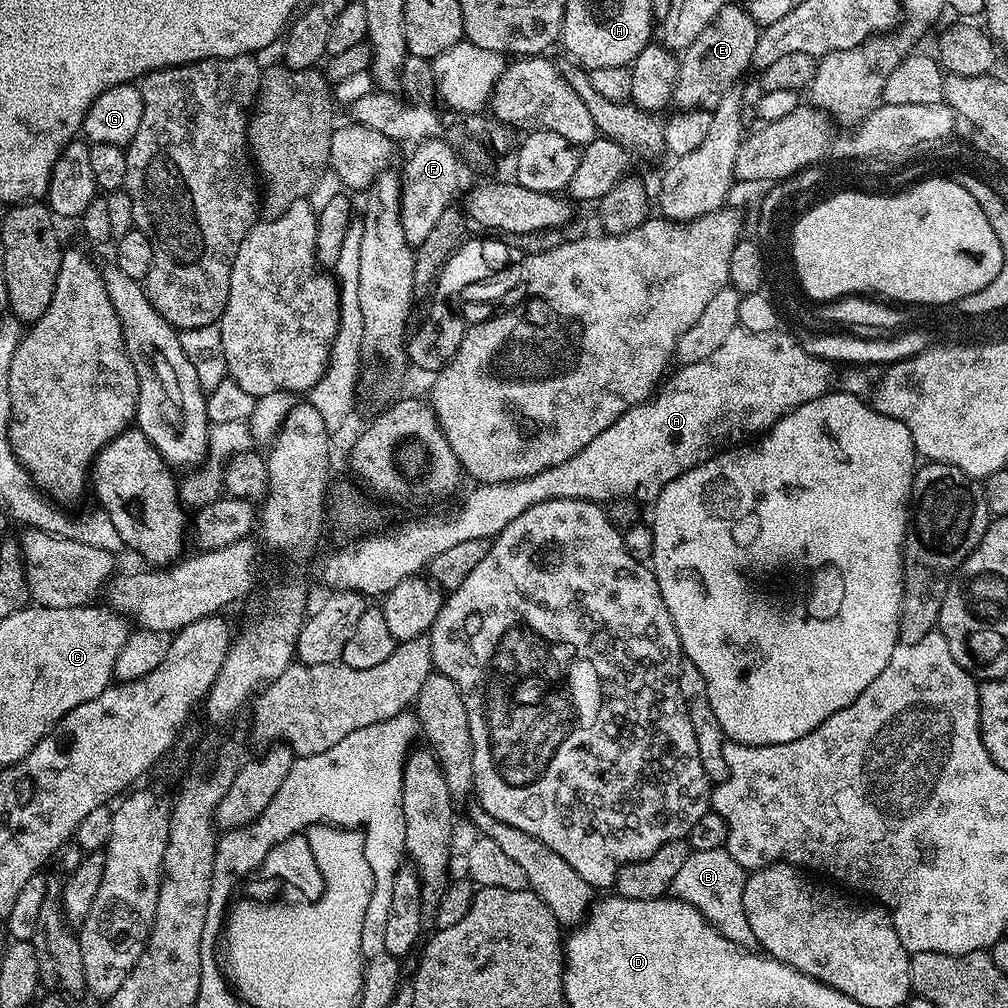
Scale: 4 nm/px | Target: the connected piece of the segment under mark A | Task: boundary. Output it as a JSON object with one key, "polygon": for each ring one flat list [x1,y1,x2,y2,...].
{"polygon":[[739,326,726,334,722,346,718,346,714,354,702,358,702,362,685,364,678,370,676,373,673,371,657,387,651,398,622,414,622,418,602,430,602,434,598,434,598,438,594,438,590,446,574,454,574,458,566,458,566,462,552,466,550,470,542,470,542,474,534,474,530,478,497,484,477,483,476,489,461,502,460,509,453,516,414,520,402,525,397,532,384,532,381,536,364,534,356,538,353,544,344,544,341,548,334,549,320,568,325,586,328,590,360,592,365,598,383,598,390,590,394,590,394,586,398,586,398,582,423,573,430,561,438,558,438,554,458,546,458,542,471,542,474,538,491,541,502,530,506,530,506,526,510,526,514,518,518,518,518,514,526,514,526,510,530,510,530,506,538,506,538,502,562,498,597,502,615,501,617,498,655,501,660,491,674,482,674,478,686,474,686,470,714,458,720,452,737,447,745,438,759,437,787,412,793,412,795,408,814,398,825,396,834,384,833,365,808,354,801,341,797,338,795,340,790,333,783,330,751,332]]}

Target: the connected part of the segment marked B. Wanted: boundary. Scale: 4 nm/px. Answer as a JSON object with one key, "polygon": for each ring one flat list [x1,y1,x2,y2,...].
{"polygon":[[727,847,718,850,689,851,682,870,674,877,671,895,677,900,694,906,712,925,730,942,745,946,753,943,750,922,746,922,746,914,742,906,742,890,746,879,746,870,730,858]]}

